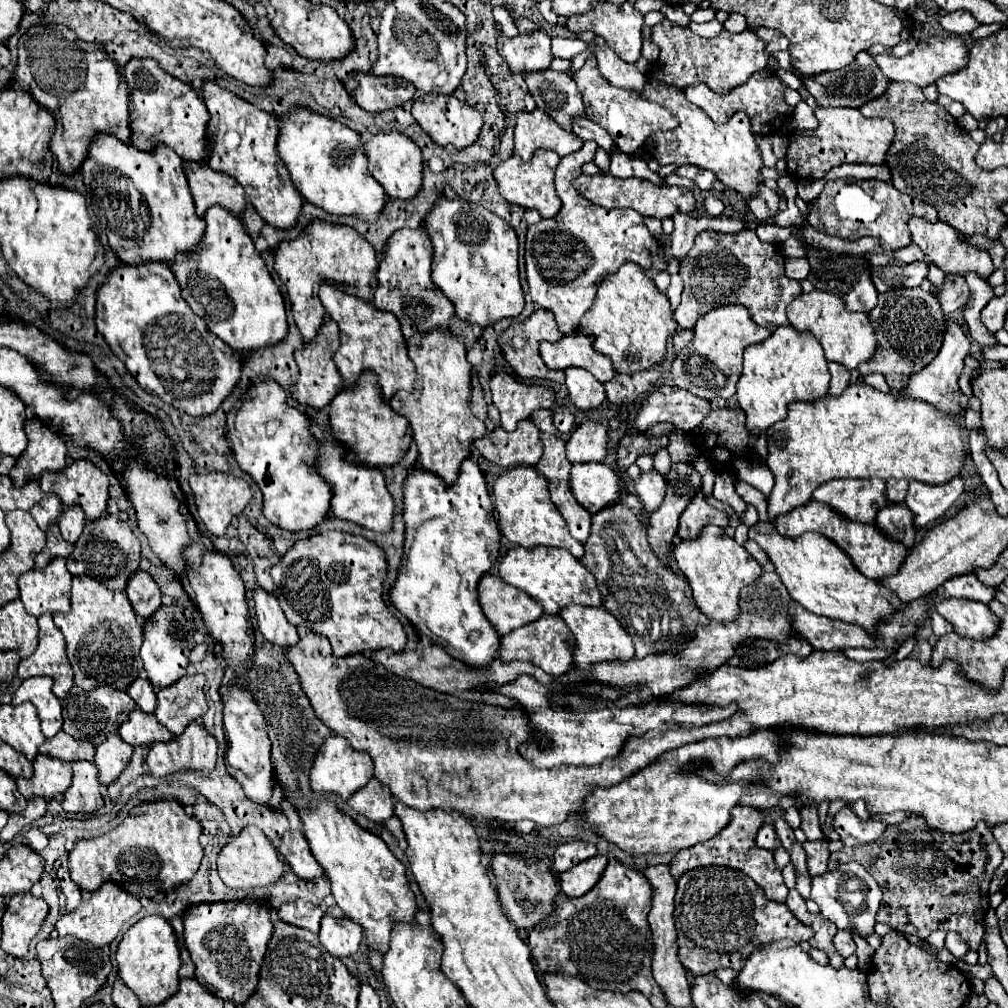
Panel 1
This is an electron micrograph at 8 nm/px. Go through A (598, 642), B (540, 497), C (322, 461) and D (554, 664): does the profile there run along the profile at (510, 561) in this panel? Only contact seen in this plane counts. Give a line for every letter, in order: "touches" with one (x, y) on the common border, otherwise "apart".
A: touches (580, 605)
B: touches (548, 547)
C: apart
D: touches (551, 615)

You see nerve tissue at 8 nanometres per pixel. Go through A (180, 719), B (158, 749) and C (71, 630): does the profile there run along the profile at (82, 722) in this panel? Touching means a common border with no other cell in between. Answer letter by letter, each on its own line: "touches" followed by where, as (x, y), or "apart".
A: apart
B: apart
C: touches (99, 687)

